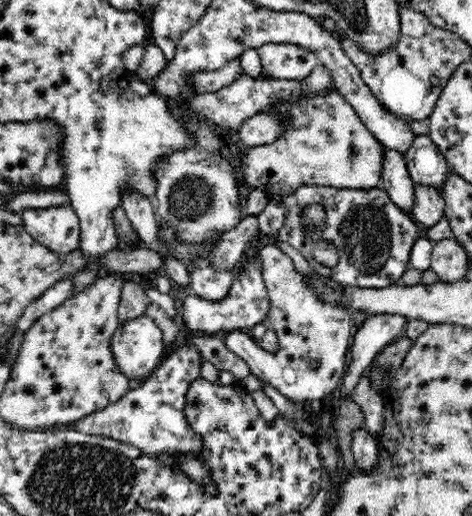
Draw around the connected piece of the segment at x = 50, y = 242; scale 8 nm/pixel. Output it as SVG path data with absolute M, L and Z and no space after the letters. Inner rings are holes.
M73 207L29 209L19 213L25 233L55 255L71 255L81 245L81 221Z

